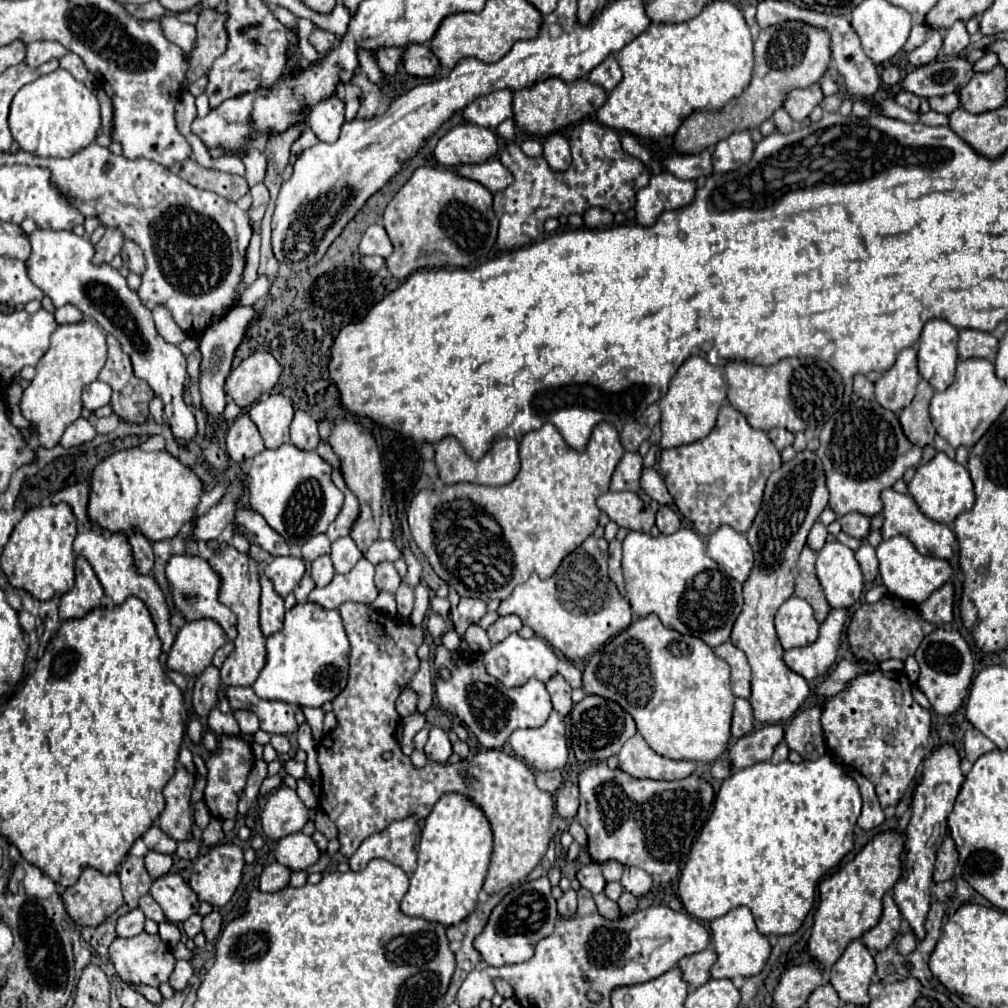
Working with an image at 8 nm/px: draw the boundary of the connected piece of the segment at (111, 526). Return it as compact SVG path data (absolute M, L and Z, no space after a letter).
M119 450L95 466L89 486L89 520L93 524L111 534L139 530L151 542L175 538L183 522L191 520L201 496L199 478L165 450Z

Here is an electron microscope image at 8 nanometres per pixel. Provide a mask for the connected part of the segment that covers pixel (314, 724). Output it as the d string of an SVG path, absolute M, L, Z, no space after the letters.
M303 708L303 714L309 722L309 726L313 728L313 740L319 742L323 736L323 716L325 712L321 708Z

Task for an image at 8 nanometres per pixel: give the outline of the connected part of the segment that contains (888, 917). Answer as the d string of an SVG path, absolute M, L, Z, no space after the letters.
M887 892L883 896L883 916L879 924L871 928L867 934L863 934L861 940L871 952L881 952L895 940L895 936L899 934L899 928L901 928L901 912L893 896Z

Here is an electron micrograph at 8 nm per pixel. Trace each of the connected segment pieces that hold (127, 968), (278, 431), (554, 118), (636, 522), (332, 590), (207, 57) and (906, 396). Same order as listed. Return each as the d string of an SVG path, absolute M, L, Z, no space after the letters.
M141 932L131 938L117 938L109 946L109 954L111 954L111 962L117 970L117 974L121 976L121 980L125 980L129 984L147 984L147 986L159 988L163 982L169 980L171 970L175 968L175 958L171 954L171 948L161 942L159 934Z
M271 394L249 408L249 418L261 432L265 448L273 450L289 442L289 424L293 418L291 402L281 394Z
M549 78L549 80L537 82L531 88L517 90L513 94L513 120L519 130L539 138L539 136L559 132L561 128L581 122L583 118L589 118L599 110L599 106L605 104L605 100L607 100L607 92L585 78L579 78L571 84L565 84L559 78Z
M607 492L597 498L597 506L615 524L627 530L649 534L655 524L655 514L651 506L643 502L635 492Z
M361 558L355 568L347 574L335 574L331 584L323 588L313 588L309 594L311 602L317 602L323 608L339 608L343 602L371 604L379 592L373 584L375 566Z
M201 10L197 20L197 46L187 54L189 58L189 72L187 80L183 82L183 88L187 88L189 82L201 78L209 72L213 60L221 56L227 48L227 32L225 32L225 18L227 14L217 10Z
M915 346L905 348L897 356L895 364L877 382L875 382L875 400L877 400L877 394L879 394L877 402L883 408L897 414L905 406L909 406L915 392L917 392L917 384L919 384Z

